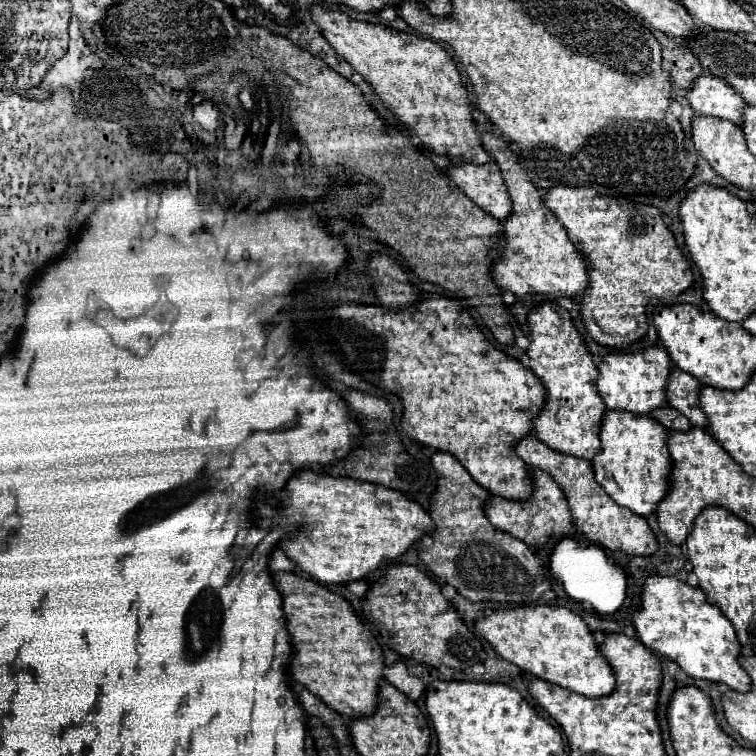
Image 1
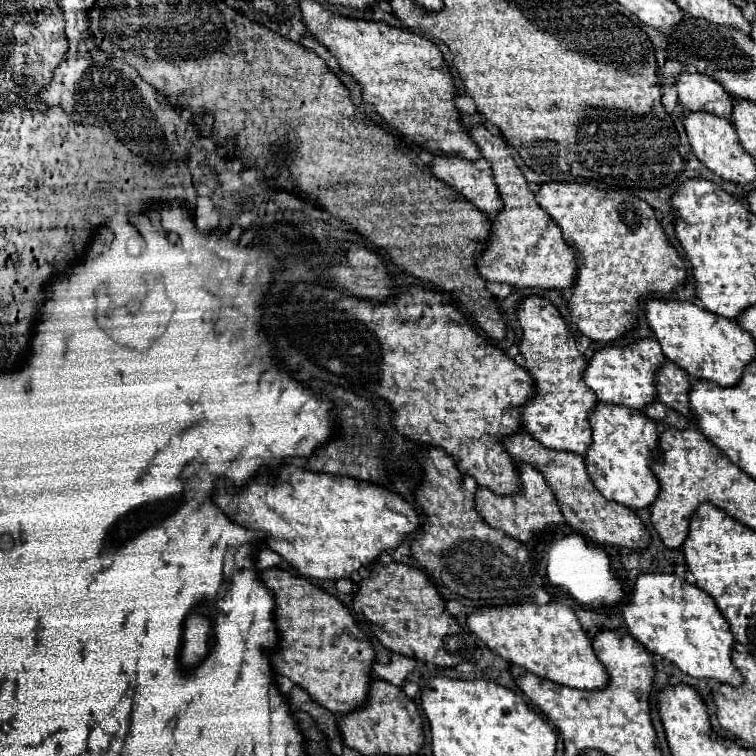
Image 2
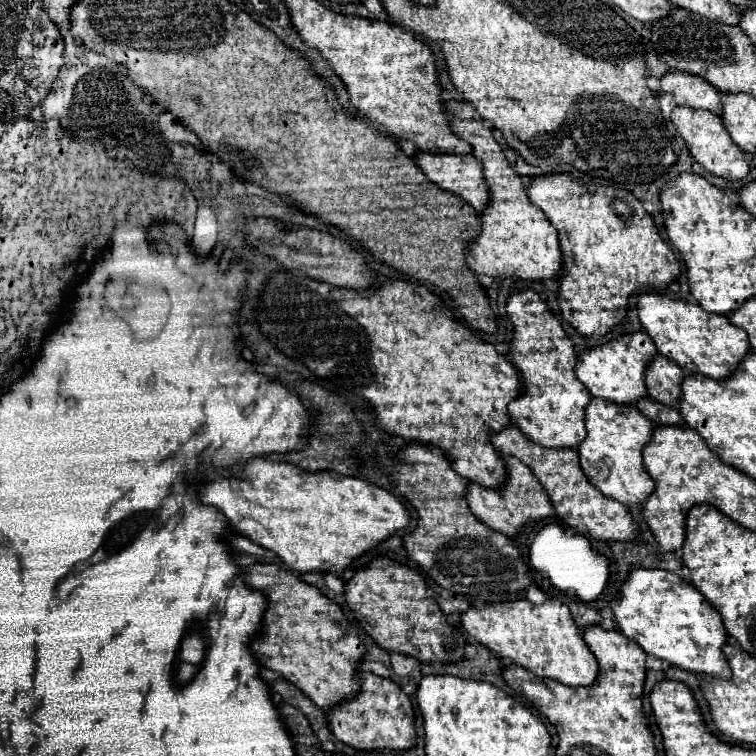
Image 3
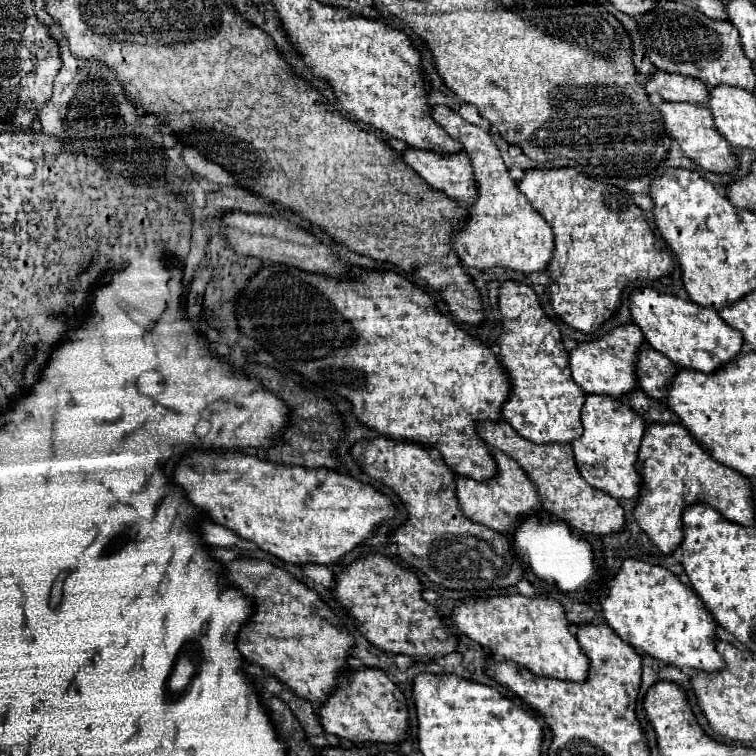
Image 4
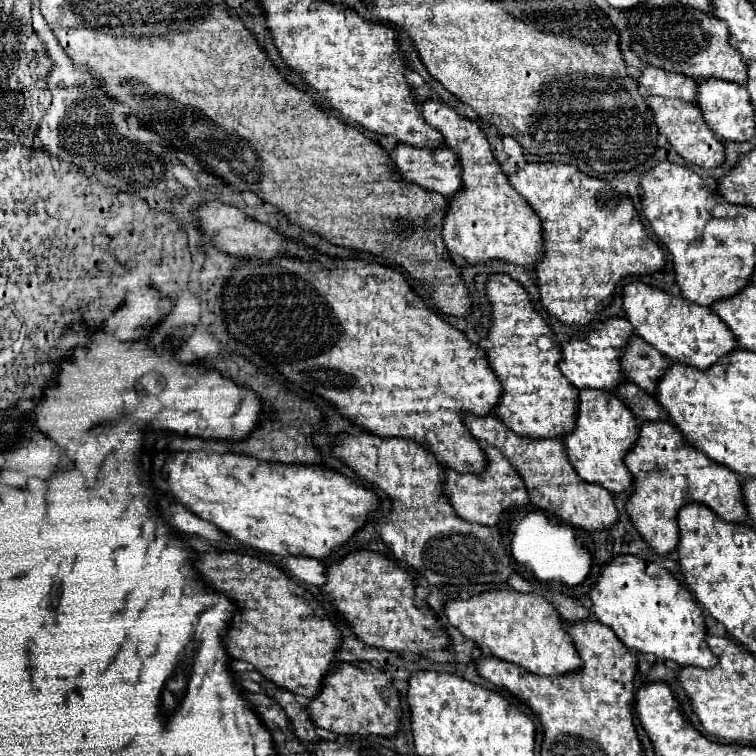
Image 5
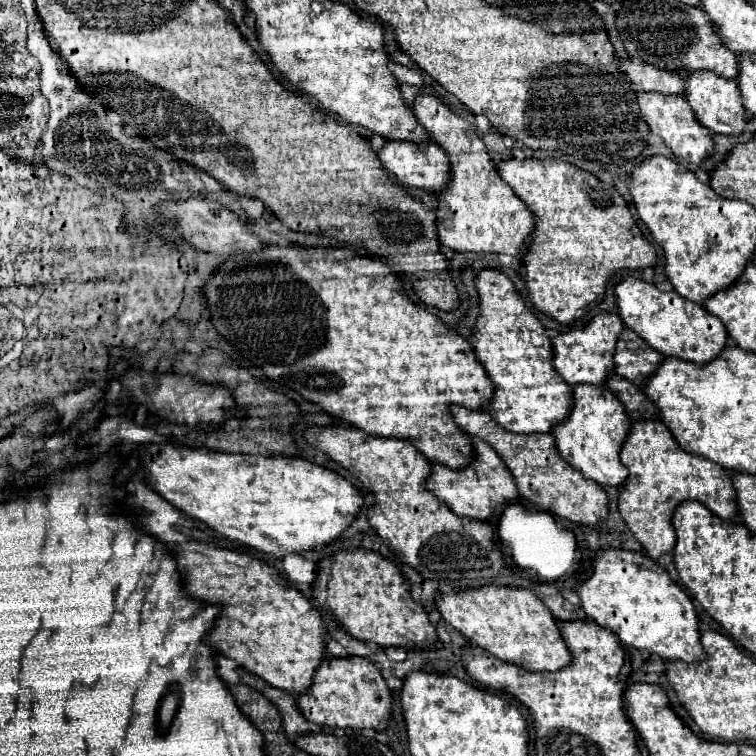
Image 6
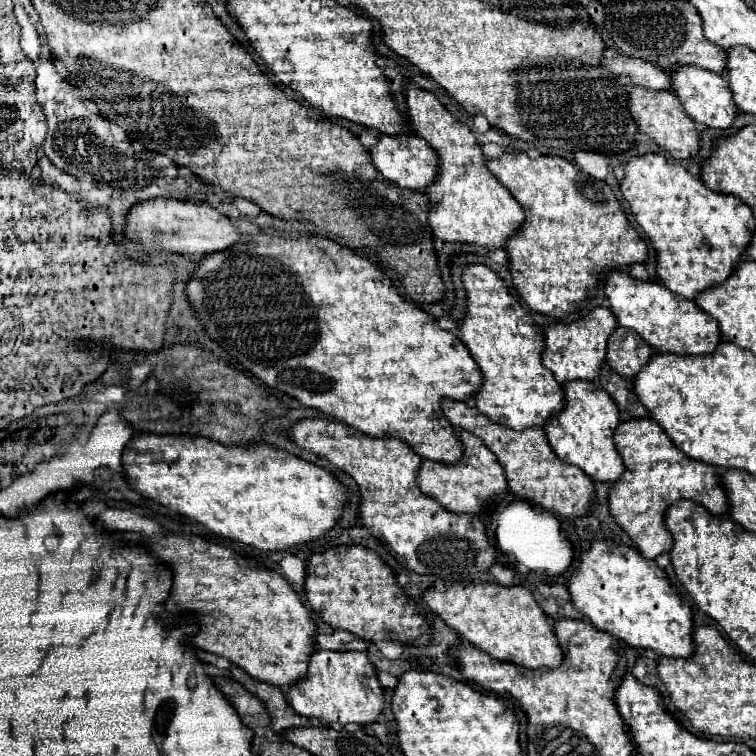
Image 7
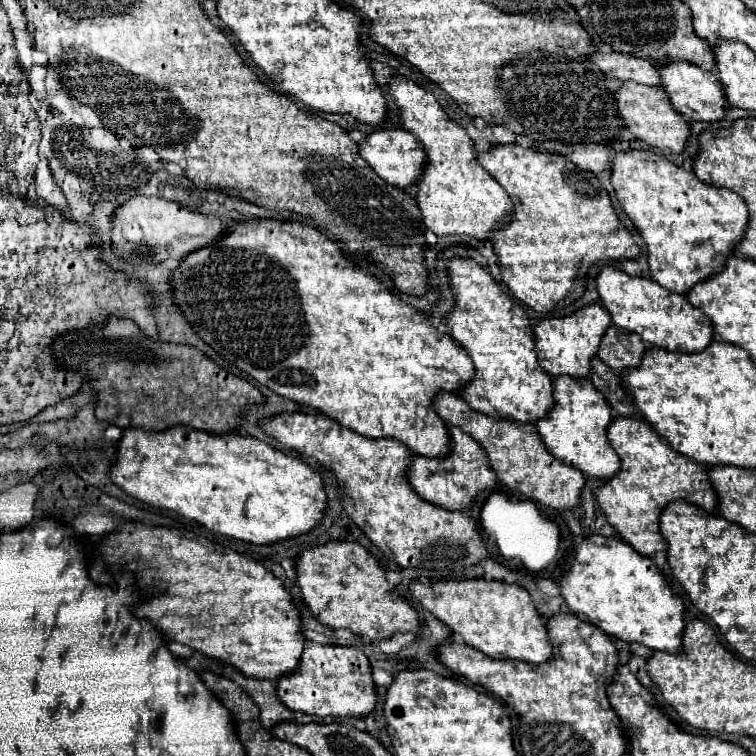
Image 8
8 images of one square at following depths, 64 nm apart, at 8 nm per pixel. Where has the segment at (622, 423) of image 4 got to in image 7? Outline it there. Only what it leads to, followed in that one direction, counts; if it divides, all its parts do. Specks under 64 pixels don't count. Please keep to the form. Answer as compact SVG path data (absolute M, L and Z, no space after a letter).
M590 380L564 382L564 408L544 424L544 434L556 456L572 466L582 468L594 482L616 482L624 472L620 454L616 452L612 434L620 424L620 414L606 390Z

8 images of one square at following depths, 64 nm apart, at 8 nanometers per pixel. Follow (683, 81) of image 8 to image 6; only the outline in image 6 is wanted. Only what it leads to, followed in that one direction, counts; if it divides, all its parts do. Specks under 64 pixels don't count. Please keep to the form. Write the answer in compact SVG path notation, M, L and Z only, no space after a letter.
M694 70L684 78L684 82L686 82L684 98L690 104L690 108L694 110L696 118L702 126L706 126L708 130L712 130L716 134L740 134L744 130L744 122L748 116L742 106L734 80L726 80L708 70Z

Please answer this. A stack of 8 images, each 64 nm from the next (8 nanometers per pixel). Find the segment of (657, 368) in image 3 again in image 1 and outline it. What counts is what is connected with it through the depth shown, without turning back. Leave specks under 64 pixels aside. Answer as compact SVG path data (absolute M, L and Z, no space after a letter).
M672 366L666 382L666 398L668 406L684 414L694 426L706 428L708 422L704 418L704 412L698 408L698 392L700 392L700 382L682 372L678 366Z

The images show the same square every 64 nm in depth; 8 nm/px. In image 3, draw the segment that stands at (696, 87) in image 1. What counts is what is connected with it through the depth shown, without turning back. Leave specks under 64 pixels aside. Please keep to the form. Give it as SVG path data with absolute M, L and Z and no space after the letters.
M670 72L660 78L658 94L672 94L678 106L704 108L714 114L720 112L720 94L714 86L710 86L704 78L686 74L686 72Z

